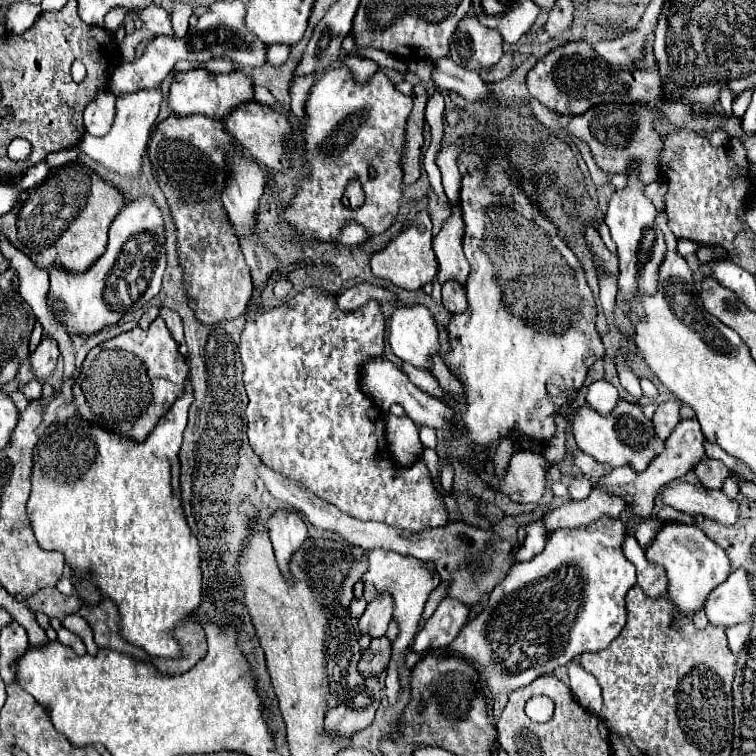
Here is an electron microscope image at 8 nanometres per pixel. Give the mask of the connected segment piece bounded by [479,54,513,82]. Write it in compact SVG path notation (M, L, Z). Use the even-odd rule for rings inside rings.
M505 54L491 72L481 70L479 76L481 76L485 82L499 82L499 80L505 80L511 72L513 72L513 56L511 56L511 54Z

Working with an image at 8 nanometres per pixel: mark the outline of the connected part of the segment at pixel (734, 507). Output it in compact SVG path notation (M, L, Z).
M675 482L661 494L663 504L691 516L707 516L723 526L735 526L739 520L739 504L721 490L707 490L687 482Z

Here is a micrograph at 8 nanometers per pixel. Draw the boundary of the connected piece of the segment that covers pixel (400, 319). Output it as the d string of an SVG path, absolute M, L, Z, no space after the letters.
M421 304L395 308L389 320L389 342L393 354L403 362L429 368L429 356L439 350L431 312Z

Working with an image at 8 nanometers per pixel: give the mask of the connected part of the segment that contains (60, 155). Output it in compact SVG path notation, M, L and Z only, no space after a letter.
M75 146L75 148L67 148L67 150L59 150L59 152L53 152L45 158L45 162L51 166L51 168L59 168L59 166L65 166L69 162L75 162L79 158L81 150Z

